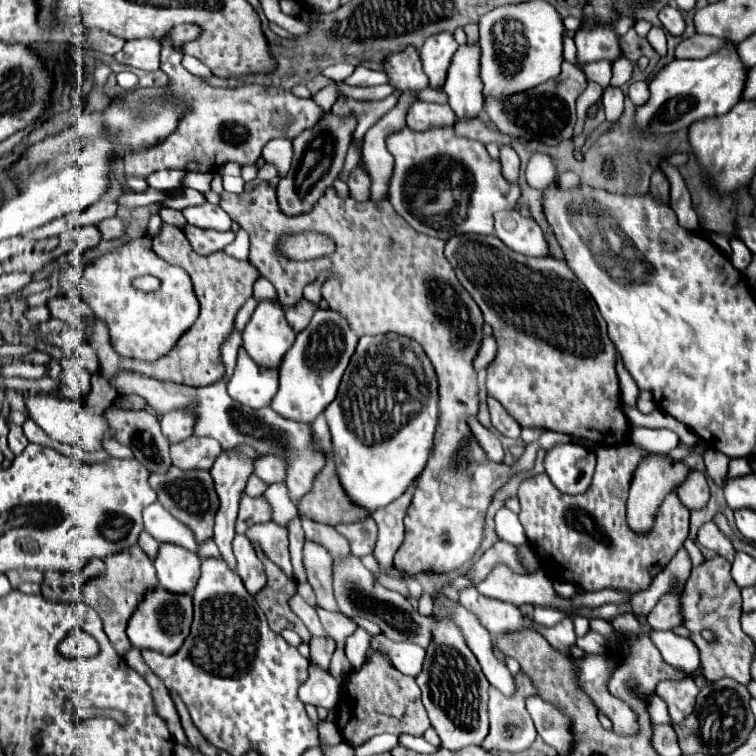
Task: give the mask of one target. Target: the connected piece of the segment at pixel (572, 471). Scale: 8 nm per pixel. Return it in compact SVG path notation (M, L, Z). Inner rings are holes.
M559 444L545 456L545 472L565 494L585 494L595 472L595 454L583 444Z

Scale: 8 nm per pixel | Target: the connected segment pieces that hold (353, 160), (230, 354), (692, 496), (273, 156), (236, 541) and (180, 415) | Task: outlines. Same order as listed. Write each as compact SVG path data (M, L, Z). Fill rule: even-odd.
M351 144L351 148L349 148L349 154L347 154L347 160L345 160L345 166L343 166L343 170L341 170L341 176L339 176L339 180L343 180L343 182L347 182L347 178L349 178L349 174L351 174L351 170L359 164L359 150L355 150L357 146L355 144Z
M233 326L233 330L229 332L227 340L221 344L221 360L223 360L223 364L225 364L225 376L223 376L225 382L229 382L229 378L231 378L231 374L233 374L239 346L241 346L241 332Z
M693 470L679 488L681 504L685 504L689 510L701 510L703 506L707 506L709 498L711 498L711 492L709 492L705 476L701 472Z
M279 138L279 140L271 140L265 148L263 148L263 158L269 164L275 164L279 170L279 176L285 176L285 172L291 166L291 158L293 158L293 150L291 150L291 140Z
M235 536L233 538L233 554L237 560L237 568L235 572L241 576L245 588L251 594L257 594L263 586L265 586L265 570L261 560L255 554L255 548L251 546L251 542L245 536Z
M173 410L161 418L161 430L171 444L177 444L193 434L193 416L183 410Z

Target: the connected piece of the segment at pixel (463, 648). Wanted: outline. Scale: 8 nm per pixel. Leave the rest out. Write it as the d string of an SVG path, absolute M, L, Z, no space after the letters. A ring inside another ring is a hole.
M439 606L433 608L433 616L439 624L433 630L433 640L427 648L427 658L423 672L417 676L417 684L421 688L423 706L429 714L431 726L441 738L441 746L447 750L461 750L471 744L481 744L489 732L489 680L459 630L445 618Z

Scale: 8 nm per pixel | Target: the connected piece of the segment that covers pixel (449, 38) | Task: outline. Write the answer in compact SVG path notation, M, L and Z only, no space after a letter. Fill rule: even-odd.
M437 32L425 40L421 48L421 60L423 60L423 70L429 76L431 88L439 88L445 82L447 68L451 64L453 52L457 50L457 42L451 32Z

